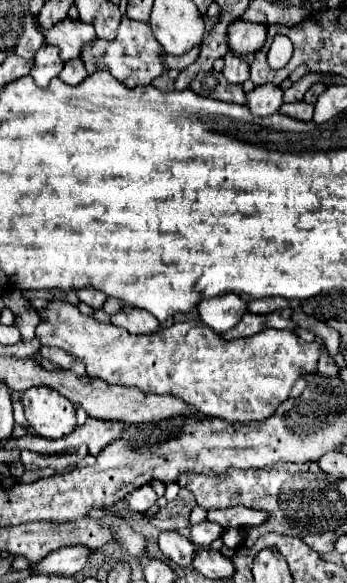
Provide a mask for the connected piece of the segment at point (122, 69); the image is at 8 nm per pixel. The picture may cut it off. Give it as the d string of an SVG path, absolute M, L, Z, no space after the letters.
M121 17L119 35L113 41L97 39L93 43L87 43L81 49L81 59L85 63L85 69L89 73L95 73L97 69L109 71L117 81L121 81L125 87L133 89L139 85L149 85L155 77L167 73L167 65L163 63L163 47L159 47L159 41L151 35L151 27L147 23L139 23L127 17Z

